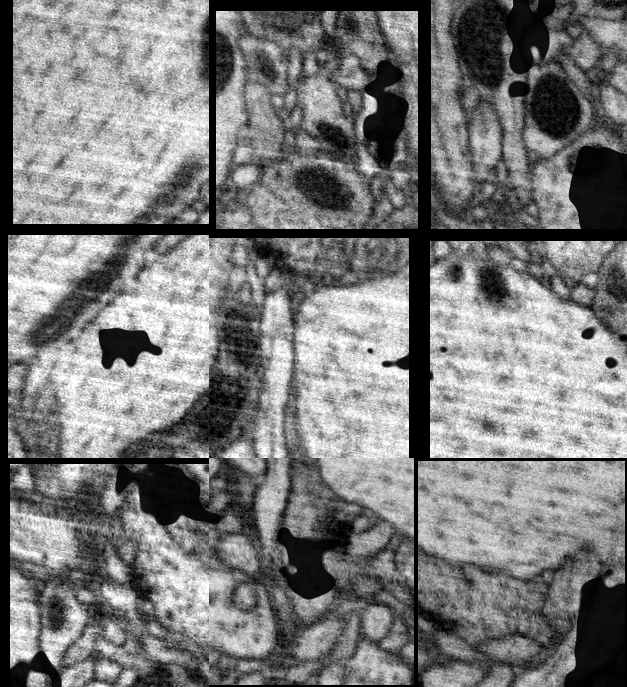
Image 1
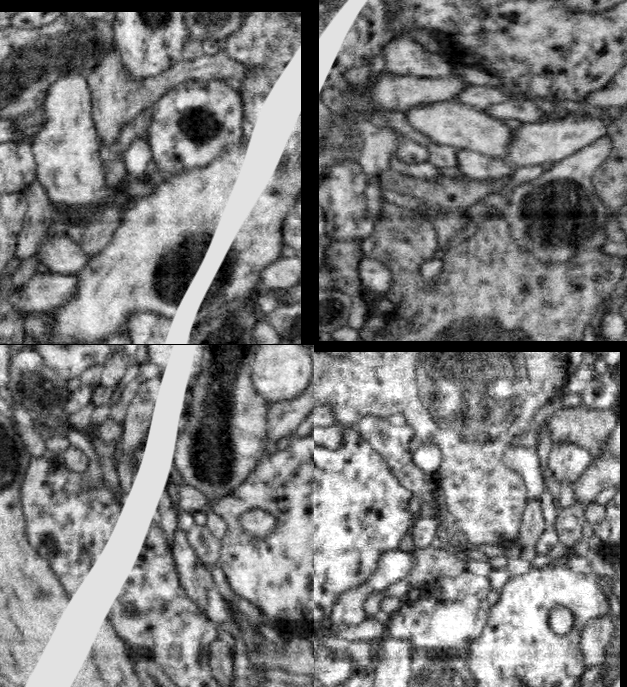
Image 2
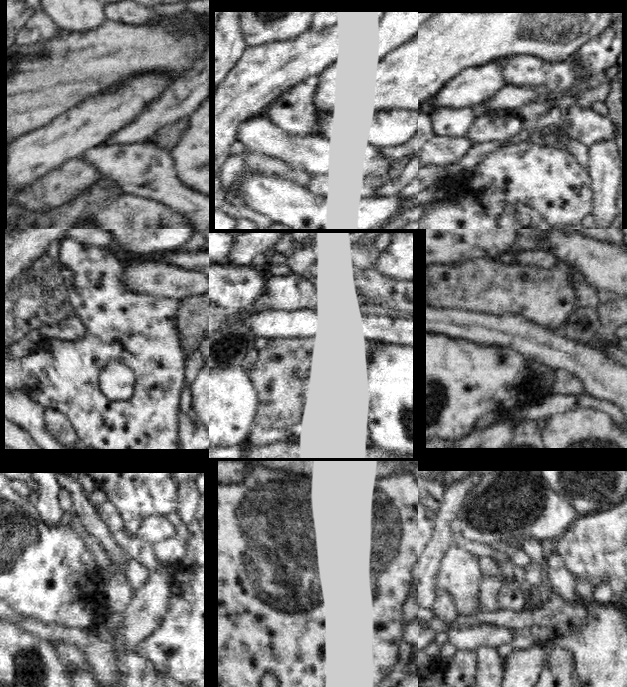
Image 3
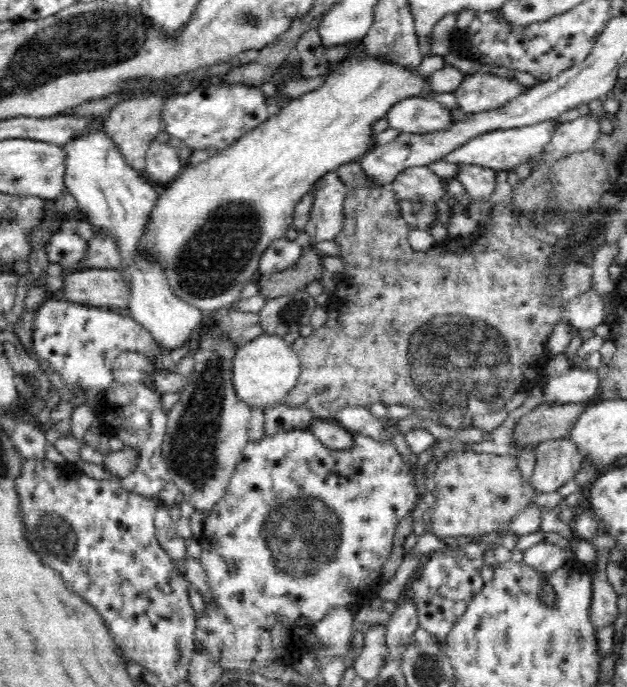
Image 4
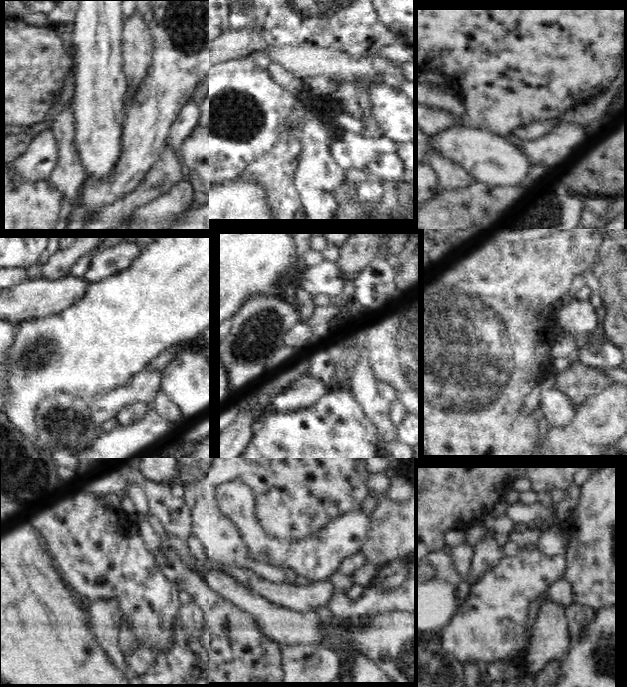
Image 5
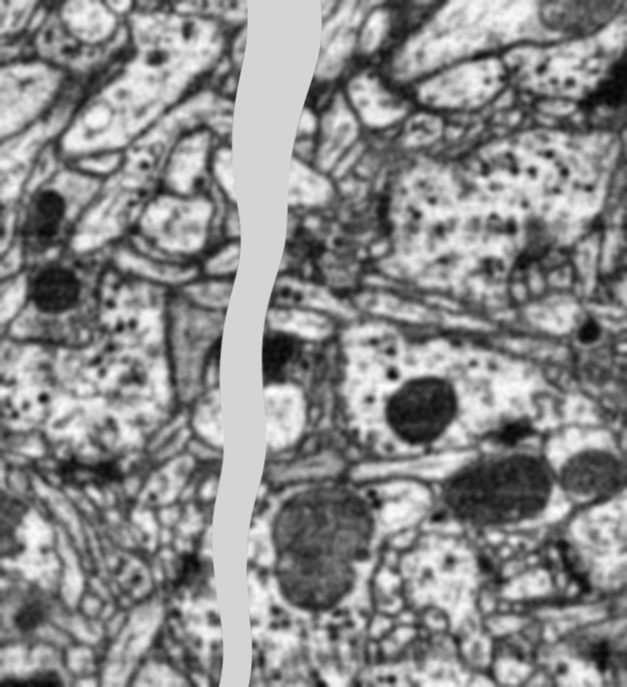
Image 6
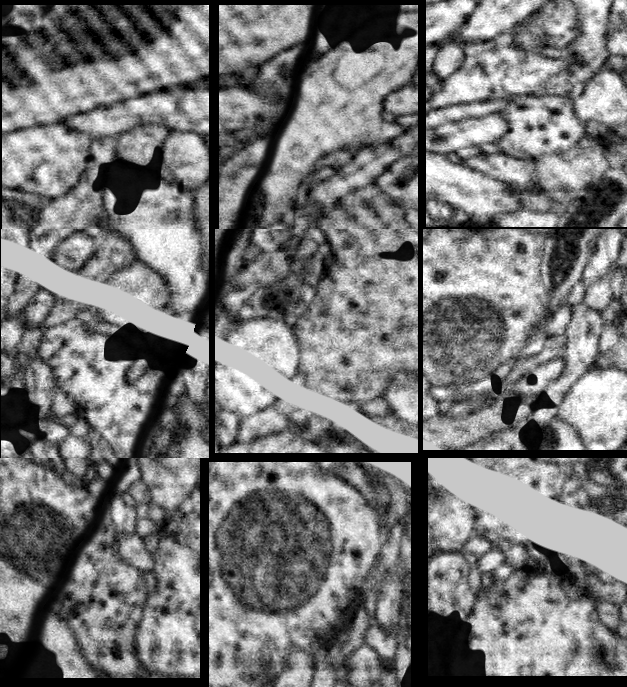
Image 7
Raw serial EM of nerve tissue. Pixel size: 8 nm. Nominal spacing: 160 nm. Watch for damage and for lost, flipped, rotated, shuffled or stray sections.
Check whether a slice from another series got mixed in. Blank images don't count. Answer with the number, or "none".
1

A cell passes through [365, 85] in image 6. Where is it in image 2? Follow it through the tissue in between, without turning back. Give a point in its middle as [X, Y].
[451, 123]

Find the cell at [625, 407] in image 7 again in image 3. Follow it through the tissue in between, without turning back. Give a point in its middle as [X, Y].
[588, 475]

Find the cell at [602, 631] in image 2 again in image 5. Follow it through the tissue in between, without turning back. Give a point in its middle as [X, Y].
[551, 639]

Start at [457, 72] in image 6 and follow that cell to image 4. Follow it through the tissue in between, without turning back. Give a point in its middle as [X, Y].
[553, 0]

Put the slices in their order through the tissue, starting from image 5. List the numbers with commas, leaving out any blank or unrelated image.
5, 2, 4, 7, 3, 6

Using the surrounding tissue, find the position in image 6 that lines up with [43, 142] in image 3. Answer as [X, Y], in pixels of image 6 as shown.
[62, 144]

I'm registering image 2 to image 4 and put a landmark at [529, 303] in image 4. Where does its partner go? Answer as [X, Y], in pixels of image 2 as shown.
[551, 308]

